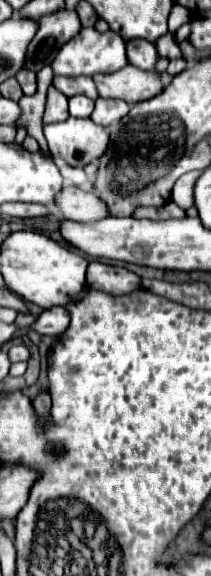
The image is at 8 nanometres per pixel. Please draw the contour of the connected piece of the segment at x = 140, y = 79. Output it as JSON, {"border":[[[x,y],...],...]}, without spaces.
{"border":[[[125,65],[123,69],[111,73],[111,75],[95,75],[93,77],[97,91],[101,97],[115,97],[123,99],[129,105],[141,103],[145,99],[151,99],[159,95],[165,87],[163,75],[153,71],[141,71],[137,67]]]}

